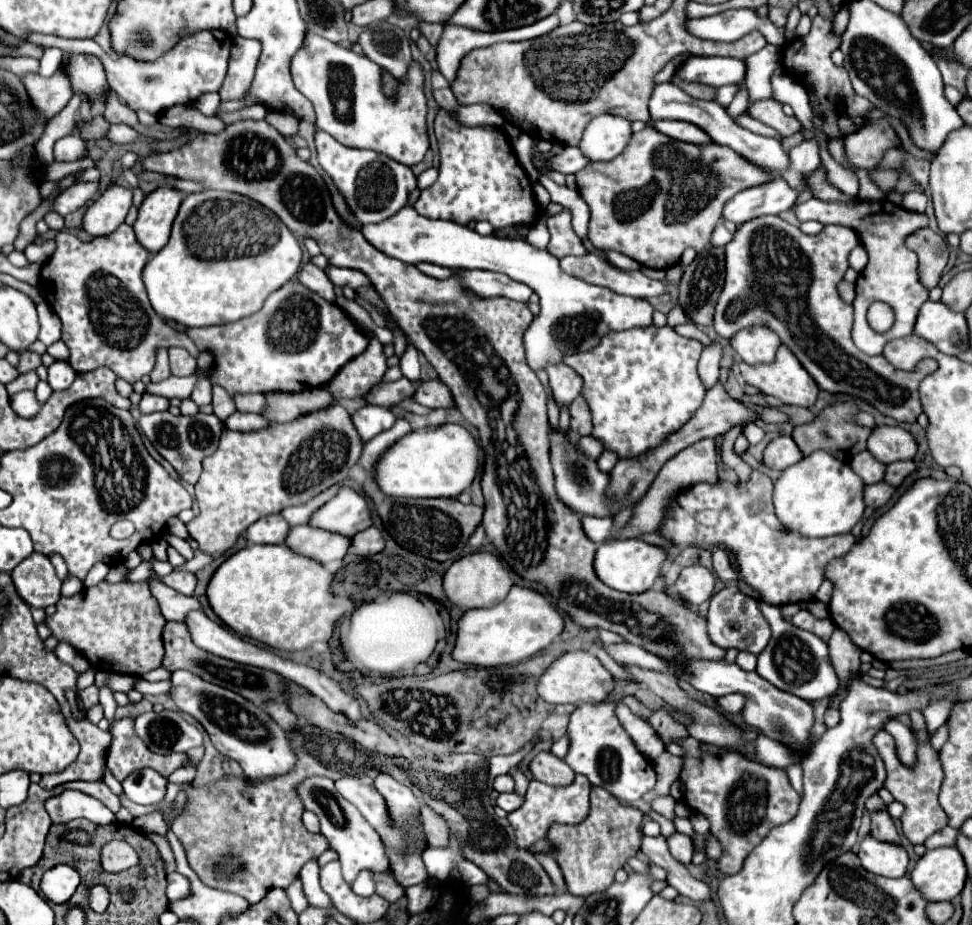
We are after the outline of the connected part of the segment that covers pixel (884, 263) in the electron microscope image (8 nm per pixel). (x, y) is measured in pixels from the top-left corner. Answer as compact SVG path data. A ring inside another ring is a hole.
M814 197L806 203L796 205L796 217L800 221L820 221L824 225L828 225L828 223L848 225L850 229L858 231L862 245L868 251L870 261L868 261L866 269L858 275L855 283L856 296L854 299L852 339L854 339L856 347L860 351L868 353L868 355L882 355L882 349L888 341L910 335L912 329L914 329L914 323L916 323L918 309L928 299L928 289L920 283L918 257L916 257L914 251L904 247L904 239L914 229L926 227L928 217L920 215L920 213L906 211L906 209L902 209L902 207L898 207L890 201L876 201L876 203L856 201L852 205L838 205L838 203L824 203L824 201L814 199ZM874 301L884 301L884 303L892 305L892 309L896 313L894 327L886 333L876 333L866 321L866 311Z

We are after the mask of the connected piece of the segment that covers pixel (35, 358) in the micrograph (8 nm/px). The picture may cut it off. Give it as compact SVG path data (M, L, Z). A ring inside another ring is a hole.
M24 351L20 353L20 365L18 365L18 371L20 373L28 373L28 371L34 371L36 367L42 365L42 357L38 353L32 353L32 351Z

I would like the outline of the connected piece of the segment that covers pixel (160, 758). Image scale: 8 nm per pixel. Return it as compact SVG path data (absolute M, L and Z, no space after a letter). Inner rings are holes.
M120 719L112 725L112 745L108 749L108 769L112 775L123 781L130 773L144 768L156 769L160 775L168 779L171 772L188 761L184 753L170 753L170 755L156 755L152 753L144 741L134 735L132 719Z

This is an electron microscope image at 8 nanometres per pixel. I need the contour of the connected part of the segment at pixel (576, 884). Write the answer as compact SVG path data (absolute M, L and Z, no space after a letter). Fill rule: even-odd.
M592 787L590 791L590 813L578 825L552 823L546 839L552 843L552 855L556 857L566 889L572 895L588 897L592 893L604 891L614 883L618 869L626 867L630 857L636 857L642 845L642 821L640 809L622 805L606 789Z

